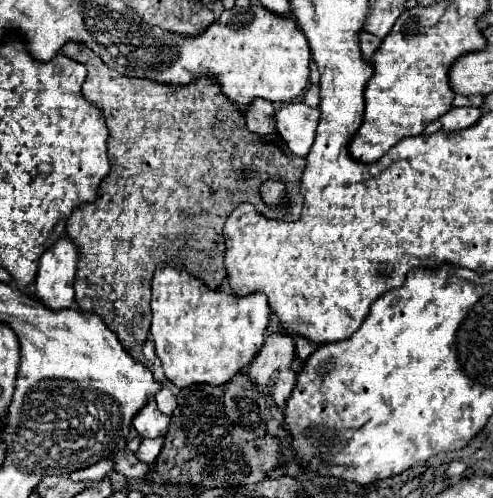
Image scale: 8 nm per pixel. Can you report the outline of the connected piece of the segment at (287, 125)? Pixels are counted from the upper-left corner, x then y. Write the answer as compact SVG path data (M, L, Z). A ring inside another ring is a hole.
M302 102L284 104L279 110L277 132L295 156L305 158L309 154L315 138L315 128L319 124L319 116L319 108L305 106Z

